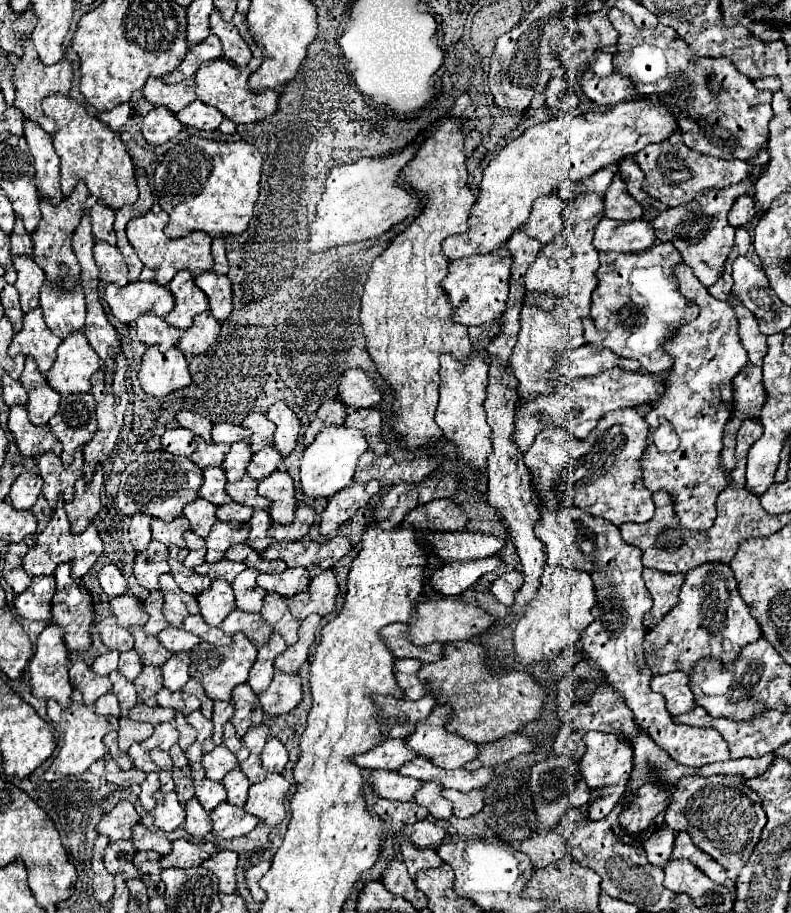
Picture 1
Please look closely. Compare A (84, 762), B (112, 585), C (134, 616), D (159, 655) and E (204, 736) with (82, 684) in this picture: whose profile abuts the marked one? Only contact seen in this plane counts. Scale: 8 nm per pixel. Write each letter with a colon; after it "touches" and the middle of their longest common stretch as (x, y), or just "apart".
A: touches (82, 699)
B: apart
C: apart
D: apart
E: apart

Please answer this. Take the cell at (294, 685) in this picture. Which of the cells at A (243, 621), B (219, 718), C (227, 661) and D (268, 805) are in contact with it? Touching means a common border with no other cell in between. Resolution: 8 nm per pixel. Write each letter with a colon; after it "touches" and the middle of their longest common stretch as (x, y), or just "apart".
A: apart
B: apart
C: apart
D: apart

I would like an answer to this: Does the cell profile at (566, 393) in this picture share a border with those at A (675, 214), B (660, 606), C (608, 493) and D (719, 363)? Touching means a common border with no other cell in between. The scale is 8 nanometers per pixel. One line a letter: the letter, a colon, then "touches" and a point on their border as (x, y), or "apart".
A: apart
B: apart
C: touches (572, 435)
D: touches (662, 394)

